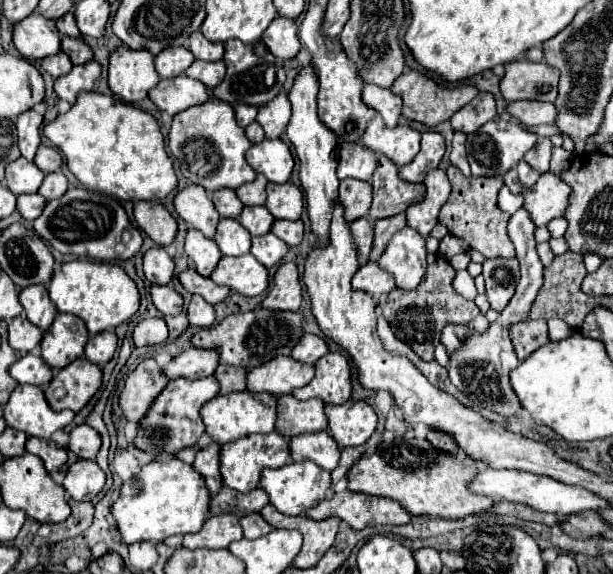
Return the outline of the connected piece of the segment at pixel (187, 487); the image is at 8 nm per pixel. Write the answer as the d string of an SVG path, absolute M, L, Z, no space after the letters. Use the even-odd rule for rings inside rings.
M166 457L144 465L136 477L124 481L120 497L112 505L112 517L116 521L116 531L120 533L122 543L162 543L170 535L200 531L208 517L208 501L210 493L192 465L182 463L178 457Z

